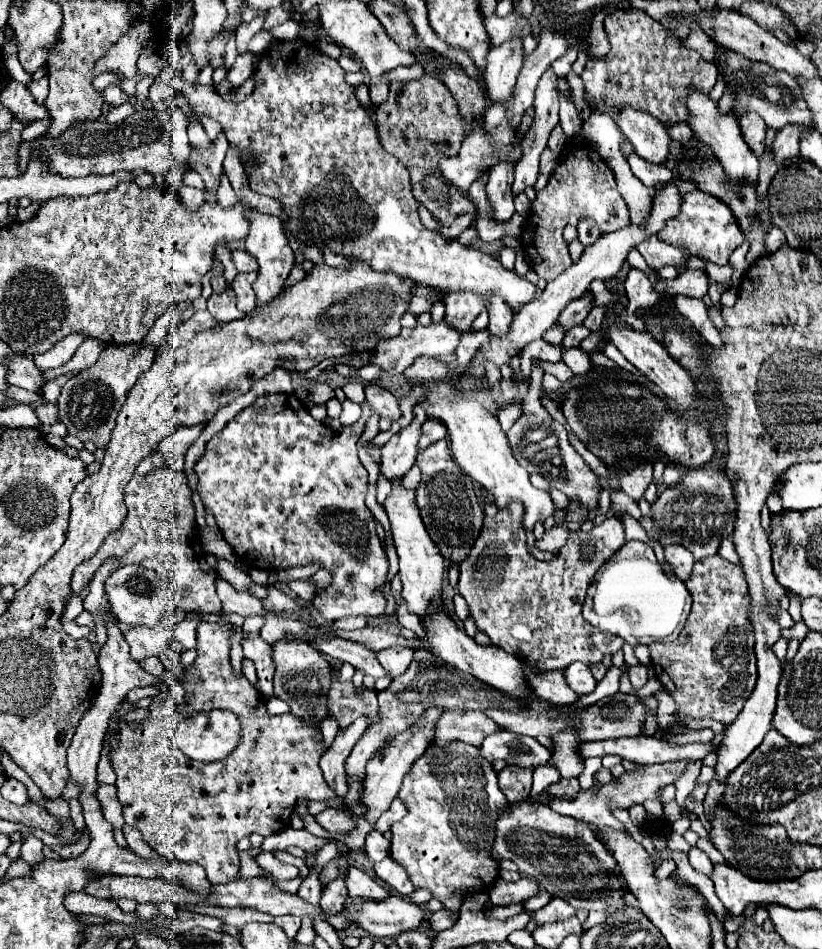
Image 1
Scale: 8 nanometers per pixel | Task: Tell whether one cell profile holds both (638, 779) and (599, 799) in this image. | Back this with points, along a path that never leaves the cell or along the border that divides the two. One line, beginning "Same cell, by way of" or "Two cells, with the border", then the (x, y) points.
Same cell, by way of (618, 792)

